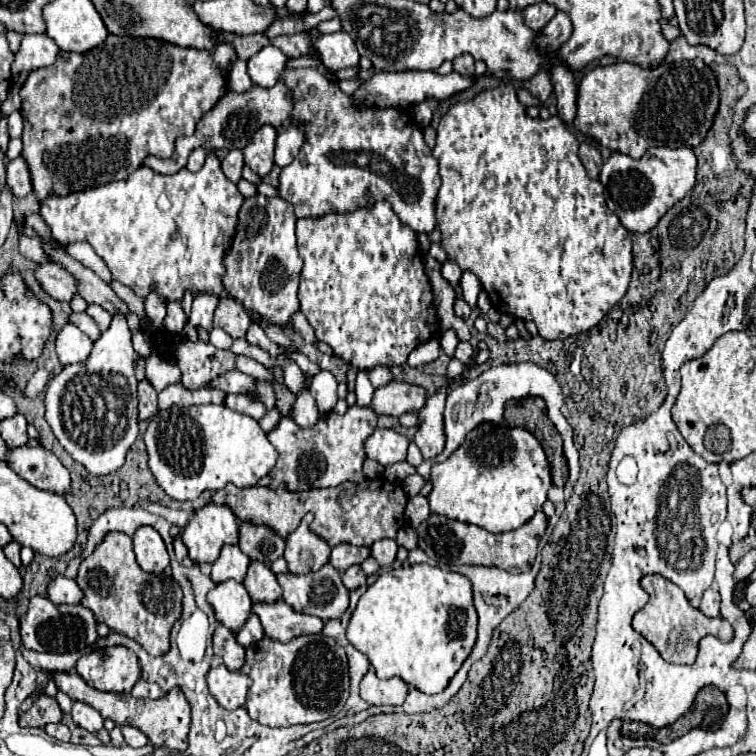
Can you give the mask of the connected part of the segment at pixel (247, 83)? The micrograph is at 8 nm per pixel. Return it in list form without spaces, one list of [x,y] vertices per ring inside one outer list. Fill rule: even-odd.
[[[237,59],[228,77],[228,87],[235,92],[243,93],[251,89],[253,83],[247,74],[247,63]]]

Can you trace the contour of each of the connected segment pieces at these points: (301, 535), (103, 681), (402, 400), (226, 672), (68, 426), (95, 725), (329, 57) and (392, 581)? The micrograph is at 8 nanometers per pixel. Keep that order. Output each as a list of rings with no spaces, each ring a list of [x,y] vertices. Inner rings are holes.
[[[307,514],[299,528],[287,536],[287,546],[285,546],[285,560],[289,564],[291,574],[307,574],[307,572],[317,572],[321,566],[329,562],[329,544],[313,534],[309,530],[309,522],[313,520],[311,514]]]
[[[123,646],[103,648],[83,656],[75,670],[89,686],[103,692],[131,692],[141,678],[137,656]]]
[[[389,382],[383,388],[377,388],[371,400],[371,408],[377,414],[401,416],[405,412],[419,412],[427,402],[427,392],[423,386],[409,382]]]
[[[227,666],[211,668],[207,674],[207,684],[211,696],[227,710],[235,710],[245,706],[247,690],[251,686],[251,678],[241,672],[233,672]]]
[[[123,314],[113,316],[113,322],[107,332],[101,334],[101,338],[93,344],[93,352],[89,354],[85,364],[69,364],[57,374],[49,386],[47,386],[47,396],[45,396],[45,406],[47,406],[47,422],[57,436],[59,444],[69,452],[73,460],[83,464],[91,474],[103,476],[119,470],[123,466],[127,450],[133,446],[137,438],[137,378],[133,372],[133,362],[137,354],[131,346],[131,330],[127,326],[127,320]],[[91,376],[99,376],[105,386],[99,390],[91,384]],[[107,396],[115,396],[115,412],[111,412],[105,404]]]
[[[75,702],[73,710],[71,710],[71,716],[73,716],[73,720],[75,720],[77,726],[81,726],[81,728],[85,728],[89,732],[97,732],[97,730],[103,728],[101,714],[95,708],[91,708],[89,704]]]
[[[347,32],[323,34],[315,40],[315,48],[321,54],[321,62],[331,70],[359,66],[359,52],[353,38]]]
[[[429,564],[401,566],[391,572],[383,572],[359,598],[359,606],[355,608],[347,628],[347,640],[371,660],[371,666],[379,678],[399,676],[425,694],[437,694],[447,688],[447,682],[451,682],[455,672],[471,654],[475,638],[477,612],[473,606],[471,580],[457,572],[445,572]]]

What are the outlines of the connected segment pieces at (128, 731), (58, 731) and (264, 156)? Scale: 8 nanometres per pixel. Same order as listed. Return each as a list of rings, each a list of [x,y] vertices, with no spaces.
[[[121,726],[121,732],[125,736],[125,742],[129,746],[133,746],[133,748],[141,748],[141,746],[145,746],[149,742],[149,738],[135,726]]]
[[[47,724],[45,732],[61,742],[69,742],[69,738],[71,738],[71,730],[65,724]]]
[[[261,126],[251,142],[243,148],[245,164],[255,170],[259,176],[267,176],[273,168],[273,154],[275,154],[275,138],[277,130],[273,126]]]

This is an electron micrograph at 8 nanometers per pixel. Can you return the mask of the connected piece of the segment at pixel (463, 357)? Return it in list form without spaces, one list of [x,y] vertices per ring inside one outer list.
[[[459,342],[459,346],[455,348],[455,358],[469,364],[473,360],[473,346],[469,342]]]

